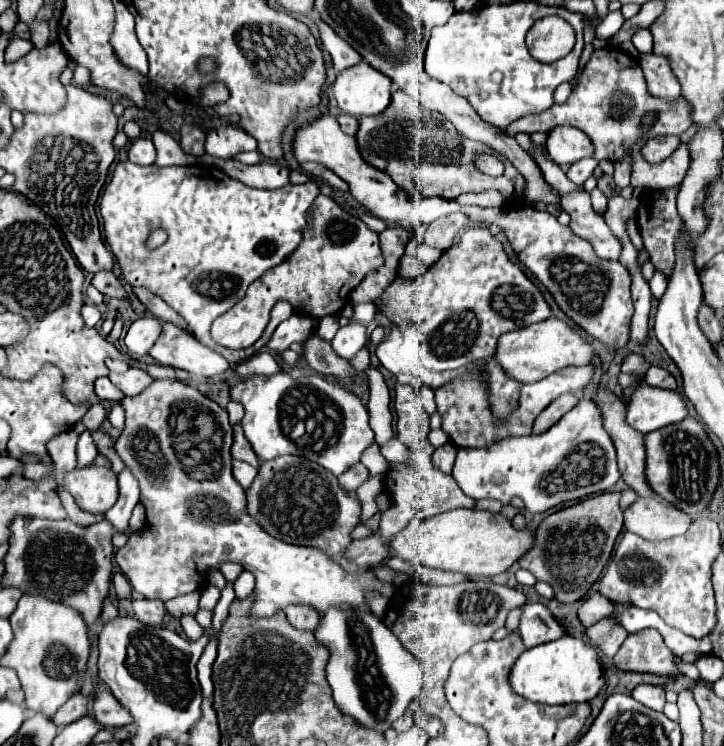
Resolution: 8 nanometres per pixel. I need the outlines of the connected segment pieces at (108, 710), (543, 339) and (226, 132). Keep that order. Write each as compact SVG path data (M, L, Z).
M100 689L94 693L94 703L92 703L92 709L94 709L94 715L96 719L106 725L106 727L124 727L124 725L130 725L132 723L132 715L128 713L128 709L124 709L114 697L112 693Z
M550 317L536 325L528 325L524 329L516 329L512 333L504 333L496 349L496 359L508 373L508 377L516 377L516 381L522 383L540 381L554 371L560 371L570 365L588 365L592 363L592 357L594 347L588 343L588 339L574 331L566 321L556 317Z
M218 127L206 135L206 153L216 159L234 159L242 151L256 151L258 141L242 129Z

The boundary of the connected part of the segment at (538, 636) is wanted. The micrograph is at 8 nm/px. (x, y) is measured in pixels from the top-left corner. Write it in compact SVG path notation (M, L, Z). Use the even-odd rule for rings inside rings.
M526 603L518 633L526 647L536 647L564 637L566 629L544 603Z

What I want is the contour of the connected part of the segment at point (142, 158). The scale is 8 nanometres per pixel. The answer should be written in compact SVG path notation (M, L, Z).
M134 139L128 151L128 159L136 165L152 165L156 161L156 149L150 139Z

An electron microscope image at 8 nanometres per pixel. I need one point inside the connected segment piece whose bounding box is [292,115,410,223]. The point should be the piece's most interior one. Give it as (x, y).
(321, 140)

